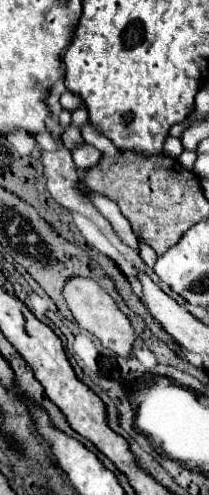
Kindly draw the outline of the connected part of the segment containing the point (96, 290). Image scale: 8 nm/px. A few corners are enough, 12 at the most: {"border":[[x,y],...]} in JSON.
{"border":[[91,277],[67,279],[63,299],[81,329],[131,355],[135,331]]}

